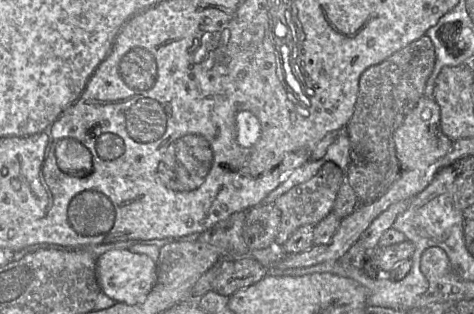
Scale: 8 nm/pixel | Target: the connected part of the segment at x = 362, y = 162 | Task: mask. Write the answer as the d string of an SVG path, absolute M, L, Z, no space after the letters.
M424 35L383 62L367 68L360 76L354 112L346 126L350 143L347 181L356 193L358 206L370 204L370 191L387 170L389 144L393 134L424 97L426 82L433 71L435 60L434 45Z

